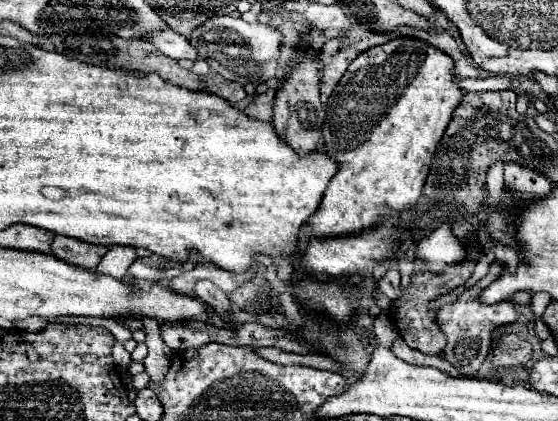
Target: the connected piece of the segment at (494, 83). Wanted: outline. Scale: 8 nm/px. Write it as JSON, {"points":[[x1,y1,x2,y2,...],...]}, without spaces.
{"points":[[492,75,486,79,460,79,458,85,464,91,496,91,496,89,508,89,512,85,512,79,502,75]]}

